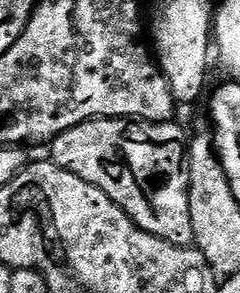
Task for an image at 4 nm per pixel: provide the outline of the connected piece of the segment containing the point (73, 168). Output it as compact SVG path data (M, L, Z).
M136 118L88 120L59 133L48 148L52 163L103 190L143 230L180 248L193 244L187 135L177 122L148 124Z

